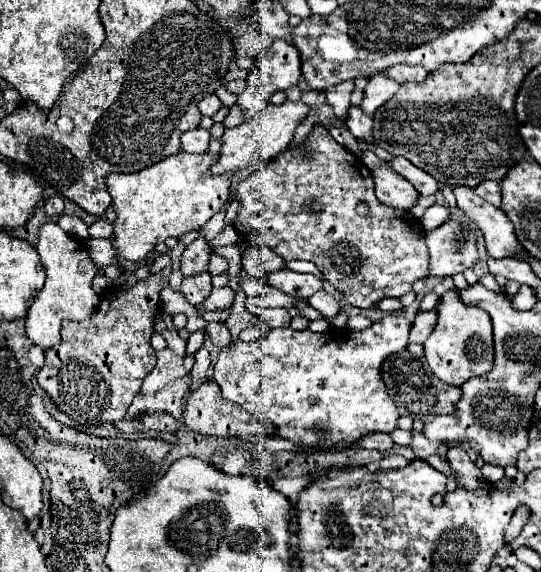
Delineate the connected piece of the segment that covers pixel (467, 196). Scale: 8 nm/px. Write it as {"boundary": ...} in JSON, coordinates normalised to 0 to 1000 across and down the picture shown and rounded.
{"boundary":[[[845,323],[841,344],[848,365],[882,390],[882,397],[896,411],[900,435],[911,449],[941,449],[948,439],[959,439],[963,428],[948,407],[948,390],[930,376],[926,365],[904,358],[900,351],[885,348],[874,330]]]}

